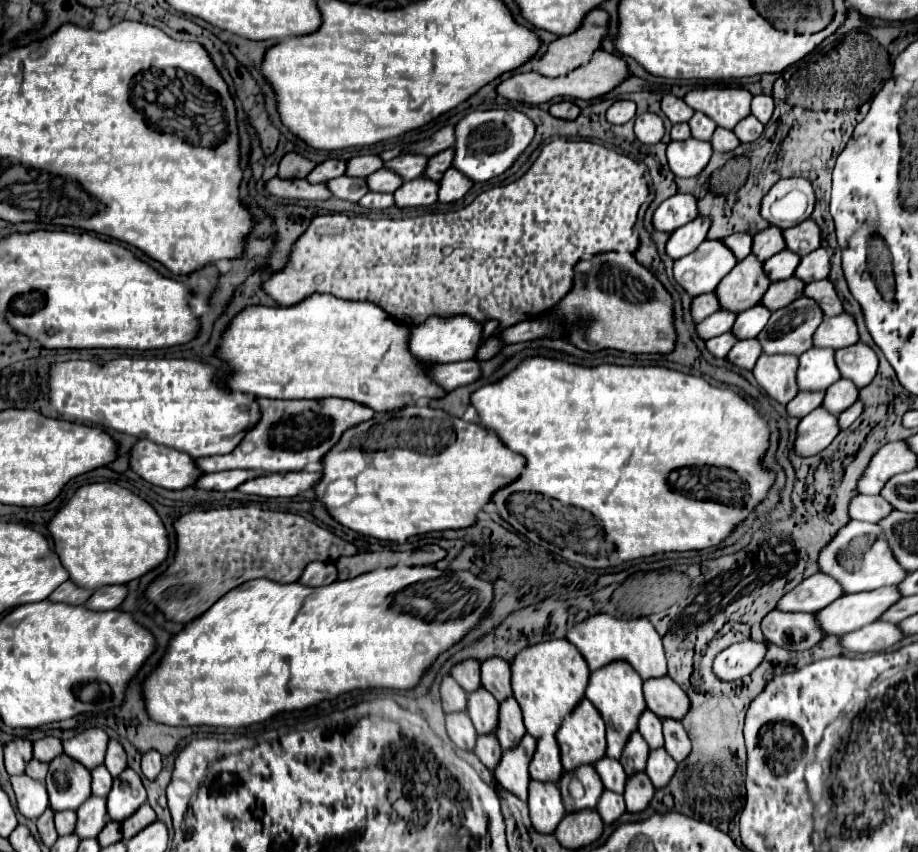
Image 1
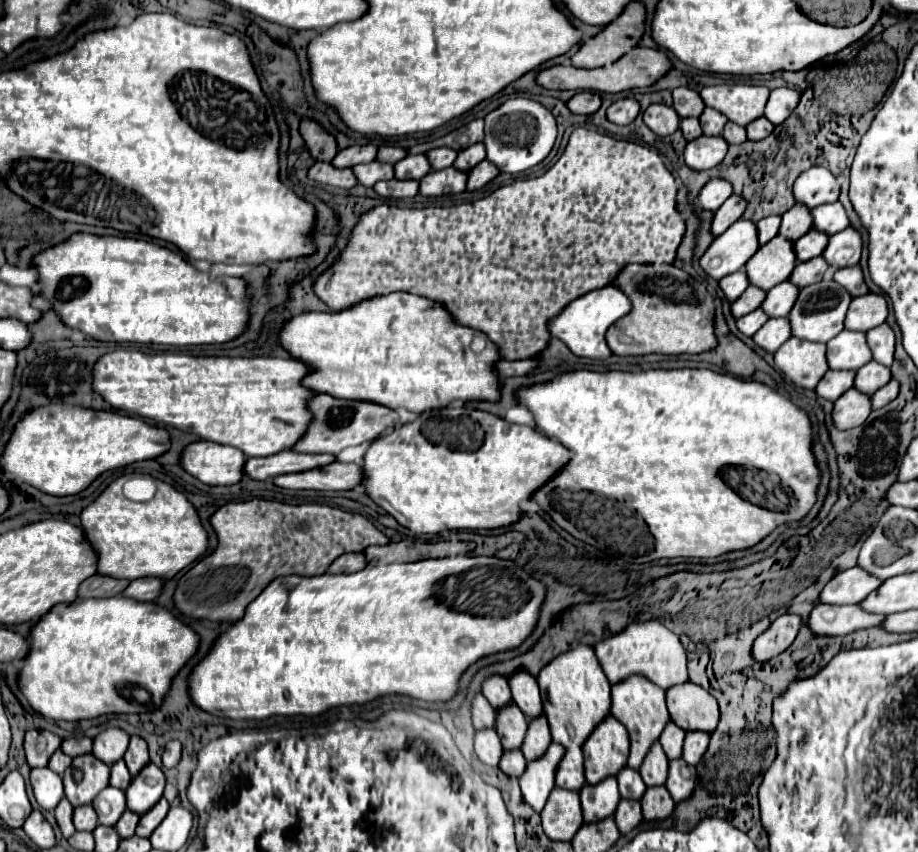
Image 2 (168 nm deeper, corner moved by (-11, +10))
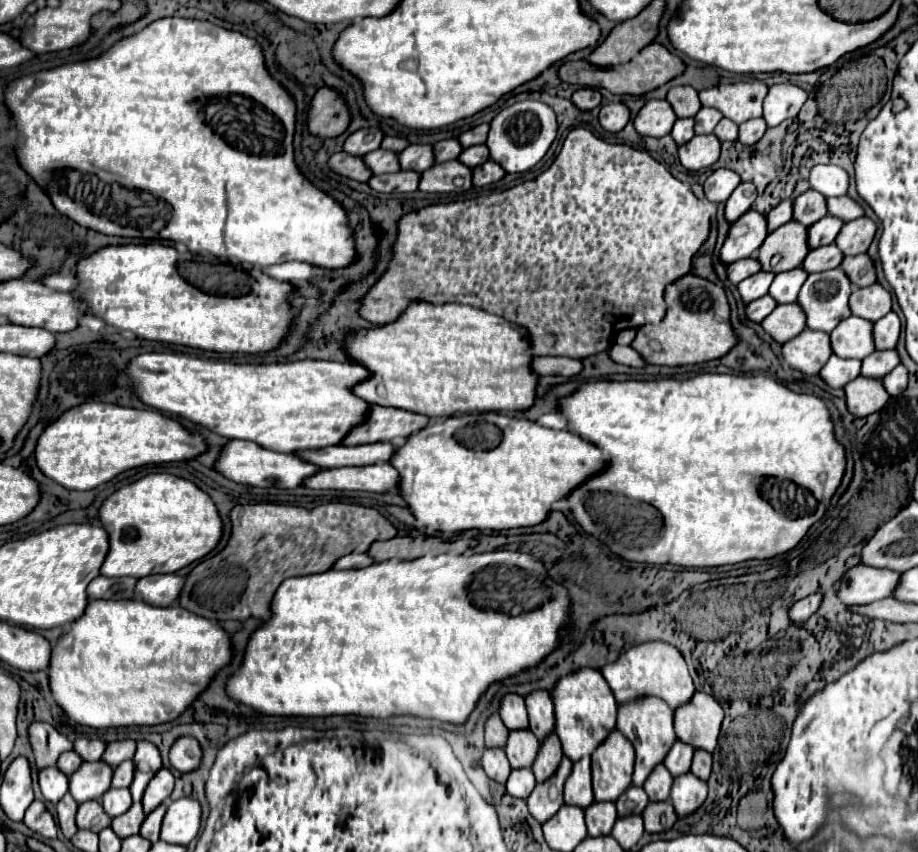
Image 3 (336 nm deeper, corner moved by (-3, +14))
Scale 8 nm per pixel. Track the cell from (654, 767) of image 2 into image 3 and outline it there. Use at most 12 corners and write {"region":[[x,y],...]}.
{"region":[[655,765],[643,789],[651,801],[667,801],[671,773]]}

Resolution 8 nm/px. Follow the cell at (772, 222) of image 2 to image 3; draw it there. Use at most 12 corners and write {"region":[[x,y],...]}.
{"region":[[783,201],[771,209],[767,217],[767,231],[775,231],[791,221],[793,201]]}

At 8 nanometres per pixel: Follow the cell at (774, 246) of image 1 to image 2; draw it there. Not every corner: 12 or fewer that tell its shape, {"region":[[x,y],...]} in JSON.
{"region":[[797,203],[783,213],[779,235],[797,241],[811,231],[811,209]]}

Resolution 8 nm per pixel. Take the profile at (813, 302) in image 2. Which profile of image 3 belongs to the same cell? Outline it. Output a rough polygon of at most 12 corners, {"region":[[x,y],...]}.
{"region":[[837,267],[811,273],[797,297],[807,329],[849,317],[851,283]]}

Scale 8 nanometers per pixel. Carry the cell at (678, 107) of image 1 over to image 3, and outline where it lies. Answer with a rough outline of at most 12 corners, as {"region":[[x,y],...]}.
{"region":[[689,85],[671,87],[667,101],[677,117],[695,117],[701,109]]}

